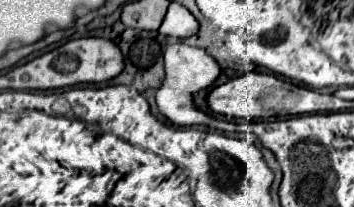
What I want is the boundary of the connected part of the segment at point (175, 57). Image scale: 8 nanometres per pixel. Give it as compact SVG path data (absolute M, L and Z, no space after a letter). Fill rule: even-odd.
M175 42L165 50L165 68L167 68L165 70L167 78L161 84L161 88L157 90L157 108L159 108L159 112L175 126L207 126L207 128L213 128L215 118L199 112L193 106L193 94L215 82L215 78L219 76L219 64L203 48L189 46L185 42ZM181 92L185 92L185 106L183 108L179 108Z

